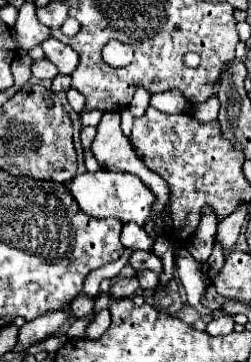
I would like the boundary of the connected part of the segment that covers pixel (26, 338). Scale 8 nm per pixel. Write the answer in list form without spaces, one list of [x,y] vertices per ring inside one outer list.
[[[60,308],[60,310],[46,312],[44,316],[32,320],[32,322],[26,322],[26,324],[20,328],[18,344],[30,346],[30,344],[36,344],[36,342],[52,336],[54,332],[58,332],[58,328],[62,328],[62,326],[68,322],[68,318],[70,318],[68,310]]]

